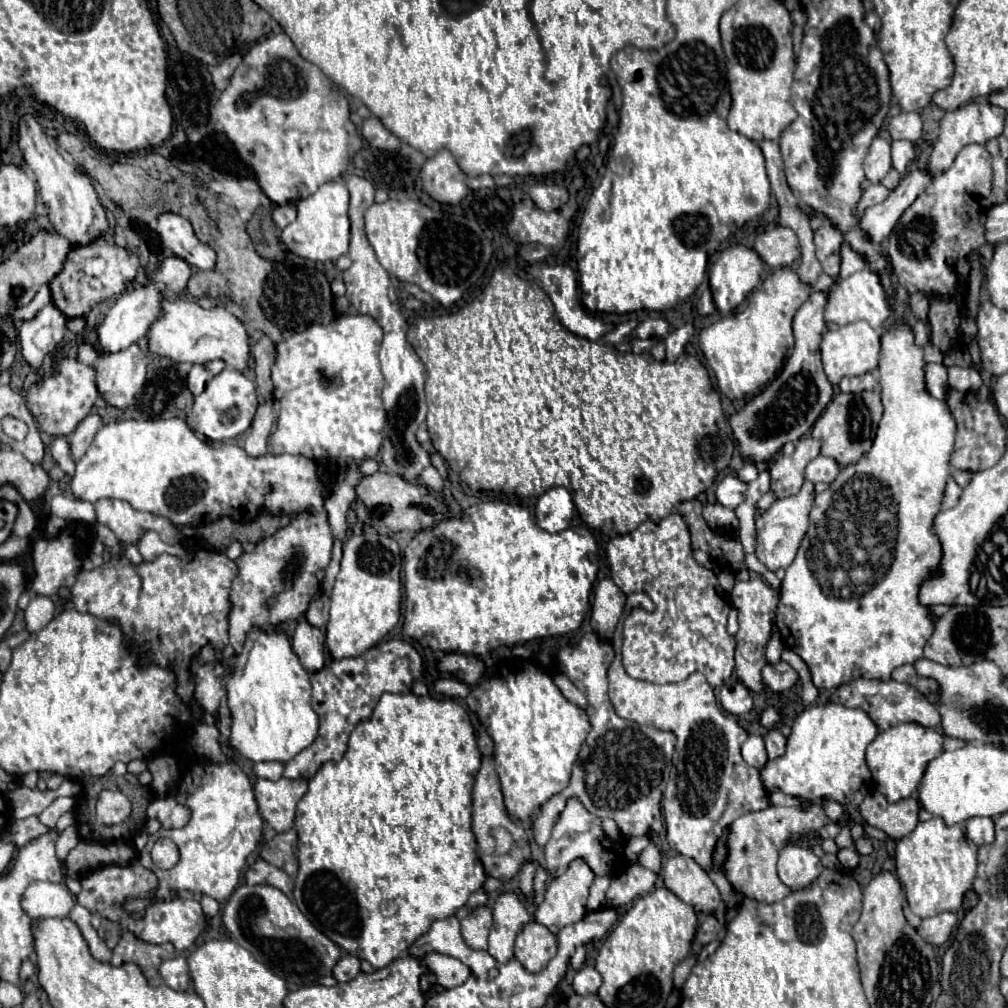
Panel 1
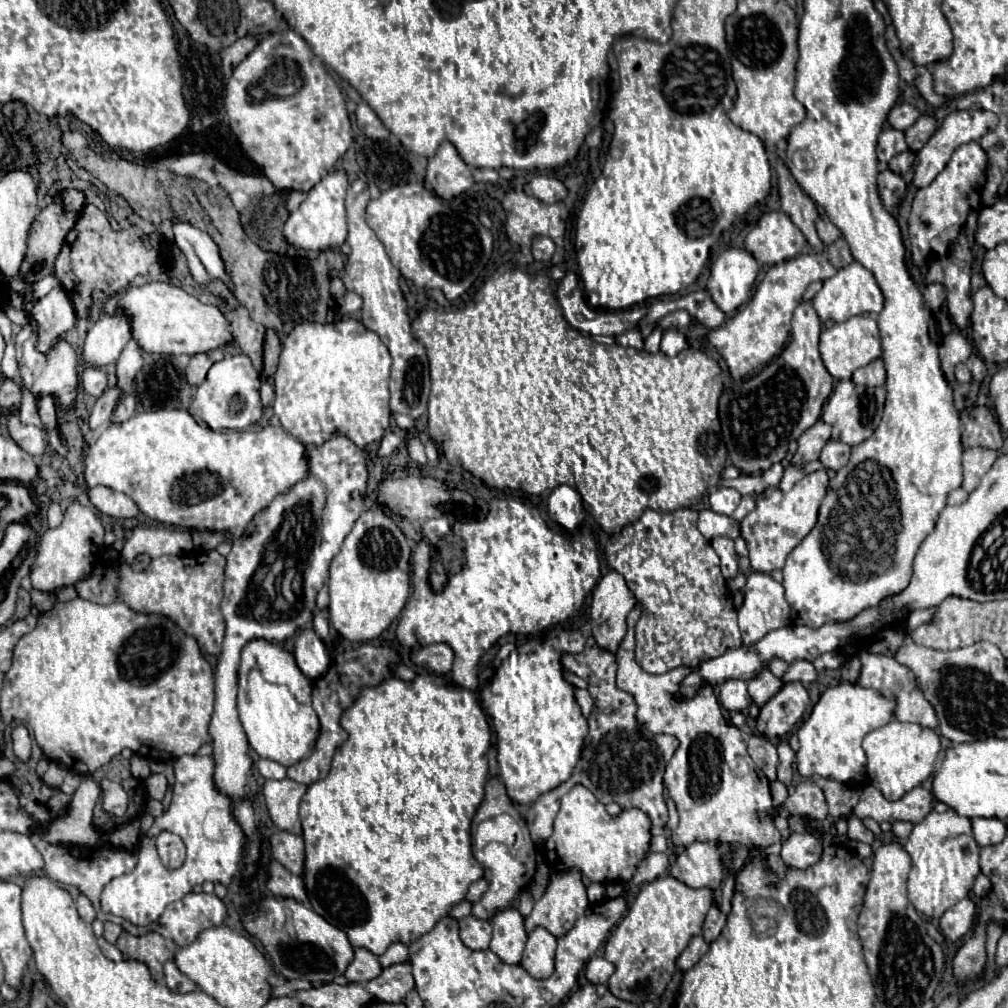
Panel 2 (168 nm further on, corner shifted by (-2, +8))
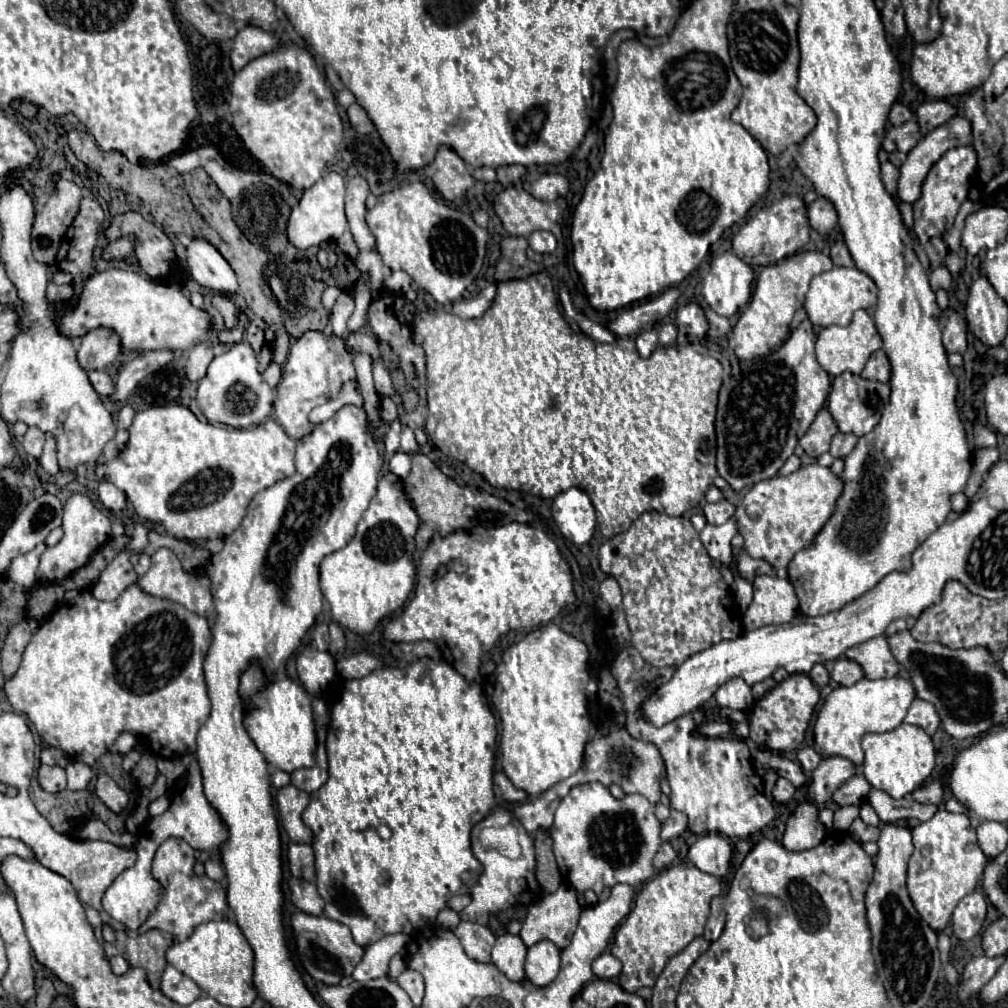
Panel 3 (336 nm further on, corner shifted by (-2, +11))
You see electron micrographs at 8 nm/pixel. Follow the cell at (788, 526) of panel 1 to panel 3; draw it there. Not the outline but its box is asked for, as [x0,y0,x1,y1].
[736,463,842,567]

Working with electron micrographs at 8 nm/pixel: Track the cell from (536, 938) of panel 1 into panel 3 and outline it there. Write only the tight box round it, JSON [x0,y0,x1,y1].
[526,941,560,987]

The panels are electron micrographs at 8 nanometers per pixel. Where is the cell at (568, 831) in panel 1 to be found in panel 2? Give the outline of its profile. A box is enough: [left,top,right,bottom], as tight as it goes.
[546,784,650,884]

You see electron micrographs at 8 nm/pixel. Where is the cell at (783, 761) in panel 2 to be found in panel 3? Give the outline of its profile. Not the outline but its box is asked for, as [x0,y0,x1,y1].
[772,779,796,805]

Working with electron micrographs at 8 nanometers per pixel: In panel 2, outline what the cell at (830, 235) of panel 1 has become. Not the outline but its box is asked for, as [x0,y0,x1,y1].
[816,218,840,246]

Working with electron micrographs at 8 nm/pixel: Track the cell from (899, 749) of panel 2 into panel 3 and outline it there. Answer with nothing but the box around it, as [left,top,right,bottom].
[862,723,936,799]

